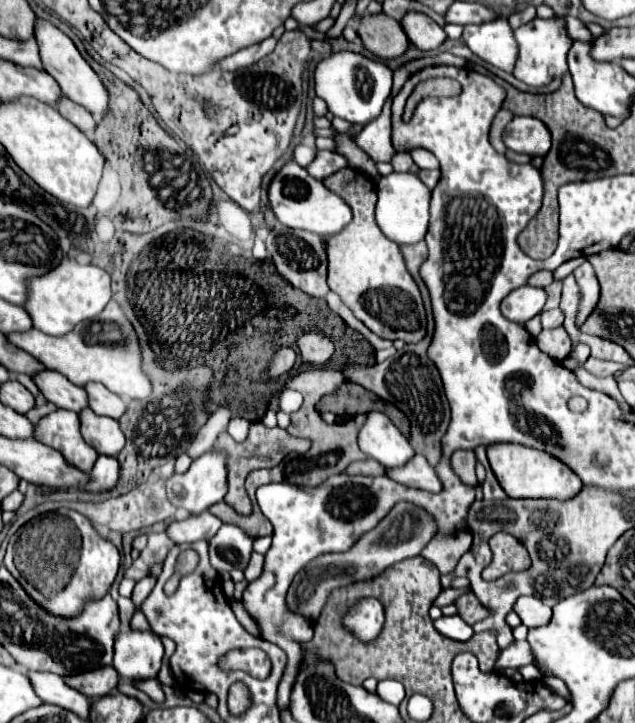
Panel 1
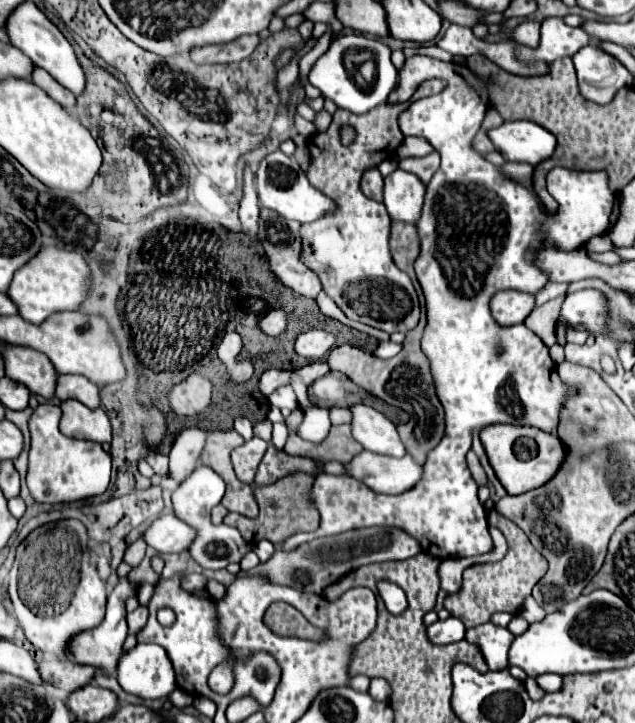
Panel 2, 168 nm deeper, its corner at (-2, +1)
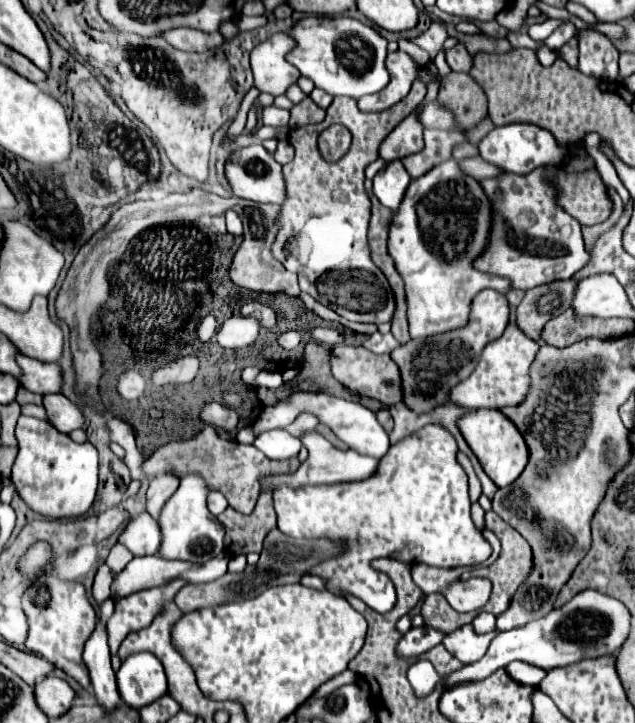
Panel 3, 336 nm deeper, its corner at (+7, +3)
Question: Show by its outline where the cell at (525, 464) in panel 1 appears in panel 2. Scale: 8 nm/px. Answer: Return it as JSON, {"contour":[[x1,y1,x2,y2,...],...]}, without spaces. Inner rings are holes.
{"contour":[[487,426,485,430,481,430,481,442,485,446,485,452,489,456,489,462,499,478,499,482,503,484,503,488,517,496,517,494,525,494,529,490,535,490,543,484,547,484,555,474,557,470,563,466,565,462,565,448,563,444,559,442,557,436,551,436,551,434,541,434,541,430,533,430,533,428,519,428,519,426],[517,436,531,436,535,442,537,442,537,456,523,462,515,456,513,452,513,444,517,440]]}

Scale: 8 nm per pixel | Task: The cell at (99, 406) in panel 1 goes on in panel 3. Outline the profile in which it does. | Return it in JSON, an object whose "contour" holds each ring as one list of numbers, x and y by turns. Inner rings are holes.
{"contour":[[16,356,16,362,22,370,20,384,36,394,54,394,60,392,62,374,56,364,46,364,28,356]]}

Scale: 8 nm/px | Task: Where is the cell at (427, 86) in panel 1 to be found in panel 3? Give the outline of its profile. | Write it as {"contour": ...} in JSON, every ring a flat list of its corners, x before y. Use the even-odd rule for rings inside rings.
{"contour":[[420,78,414,80,404,100,382,112,360,112,354,98,336,96,320,124,290,130,290,144,296,148,296,158,284,166,286,200,280,208,280,230,272,244,272,256,280,260,286,270,298,274,302,292,308,292,322,304,326,302,334,312,354,322,382,324,390,322,394,312,390,284,380,268,372,264,366,240,370,198,364,190,364,168,378,158,382,140,424,100,424,96,426,84],[332,124,342,124,352,134,348,154,334,164,320,158,316,146,318,134]]}

